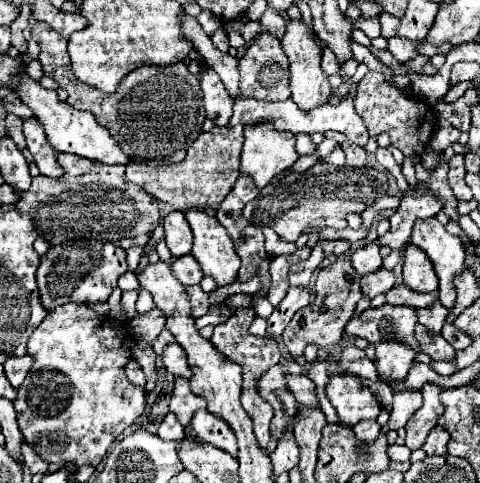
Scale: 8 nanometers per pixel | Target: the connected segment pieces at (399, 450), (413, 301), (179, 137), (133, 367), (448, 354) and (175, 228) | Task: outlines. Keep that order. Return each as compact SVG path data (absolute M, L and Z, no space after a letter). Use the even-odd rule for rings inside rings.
M390 445L388 455L392 461L410 461L410 451L406 445Z
M404 283L394 285L388 293L386 293L386 303L390 305L410 305L410 307L428 307L430 303L434 303L434 299L438 297L438 293L416 293L412 289L408 289Z
M36 23L32 27L32 39L36 39L40 45L38 59L42 63L42 71L68 91L66 103L74 109L94 113L96 121L110 131L110 135L120 143L124 155L128 155L132 161L148 167L174 165L184 159L192 141L196 141L202 133L202 123L206 121L202 89L198 77L188 71L186 63L180 61L172 67L140 67L140 71L132 71L132 75L120 83L116 93L108 95L76 79L66 51L68 41L58 31L46 23Z
M130 359L130 361L126 363L124 373L126 373L126 377L128 377L130 383L134 383L134 385L138 385L138 387L144 389L144 385L146 385L146 381L144 381L144 373L142 373L142 367L140 367L134 359Z
M416 325L416 341L420 343L420 351L430 355L432 359L442 359L442 361L452 361L456 357L456 351L444 341L442 335L430 333L424 325Z
M170 211L164 221L164 239L168 243L168 249L172 257L182 257L188 255L192 249L192 229L188 227L188 221L184 219L184 213L180 211Z

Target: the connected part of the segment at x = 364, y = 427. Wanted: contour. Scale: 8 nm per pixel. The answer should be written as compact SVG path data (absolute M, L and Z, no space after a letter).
M360 421L358 425L352 427L356 439L360 439L362 443L374 443L380 435L380 425L376 421Z

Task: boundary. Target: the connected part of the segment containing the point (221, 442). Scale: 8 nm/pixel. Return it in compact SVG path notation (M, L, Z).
M200 409L192 417L192 435L202 443L212 443L232 457L238 455L236 437L232 435L232 427L224 423L218 415L210 415L208 409Z

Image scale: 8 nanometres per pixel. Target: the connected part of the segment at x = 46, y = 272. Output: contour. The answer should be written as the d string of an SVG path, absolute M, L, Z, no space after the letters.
M78 239L72 243L50 247L48 253L42 255L36 271L42 307L46 311L52 311L58 305L70 301L84 303L84 305L104 303L124 271L126 271L126 251L114 243Z

